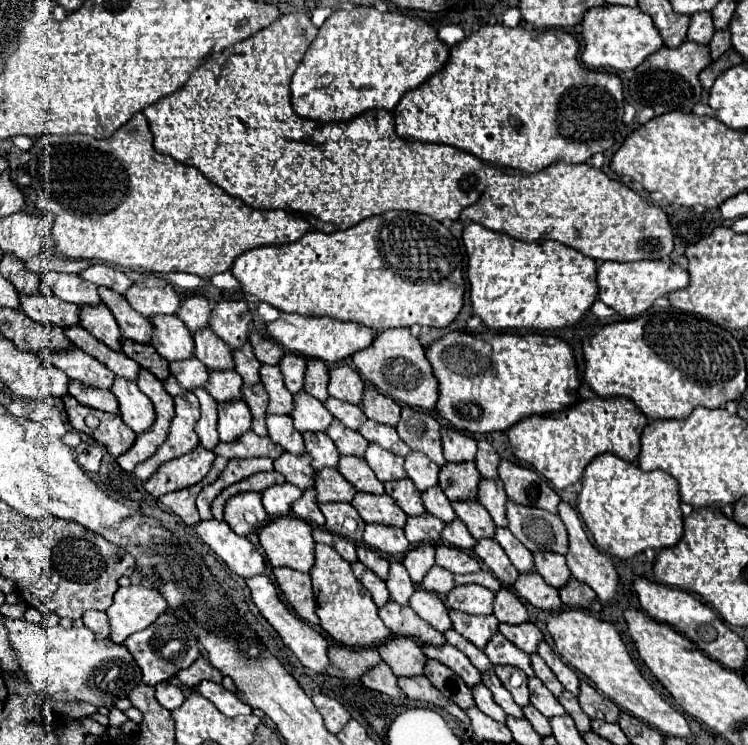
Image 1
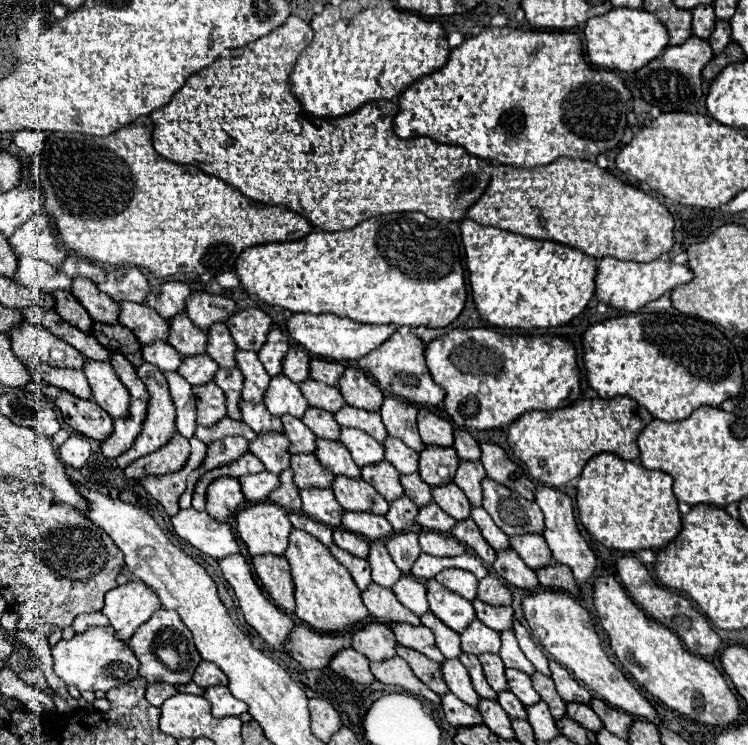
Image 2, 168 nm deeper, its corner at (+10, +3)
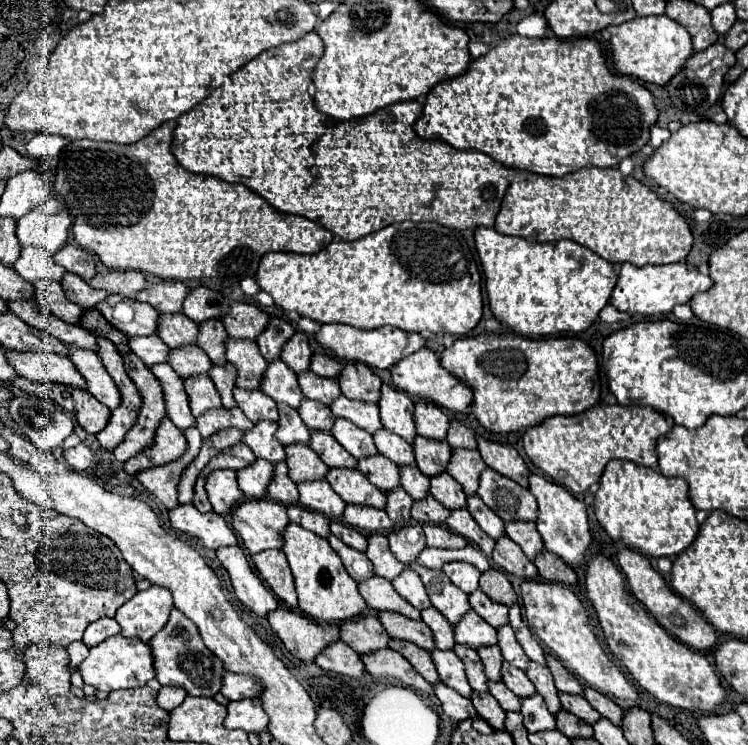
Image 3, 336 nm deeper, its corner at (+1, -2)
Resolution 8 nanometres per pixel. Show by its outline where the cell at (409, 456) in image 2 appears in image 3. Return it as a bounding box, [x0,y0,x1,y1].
[373,430,415,466]

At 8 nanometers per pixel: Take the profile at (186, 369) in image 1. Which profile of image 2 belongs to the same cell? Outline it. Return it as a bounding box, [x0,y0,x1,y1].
[142,341,182,371]

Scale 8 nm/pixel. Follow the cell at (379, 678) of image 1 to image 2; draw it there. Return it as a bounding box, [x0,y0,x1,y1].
[330,647,374,685]

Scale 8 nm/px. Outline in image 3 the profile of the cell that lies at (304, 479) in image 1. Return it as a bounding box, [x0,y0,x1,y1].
[243,422,285,464]

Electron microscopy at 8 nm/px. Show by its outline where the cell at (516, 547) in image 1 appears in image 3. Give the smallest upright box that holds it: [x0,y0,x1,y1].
[467,496,505,540]

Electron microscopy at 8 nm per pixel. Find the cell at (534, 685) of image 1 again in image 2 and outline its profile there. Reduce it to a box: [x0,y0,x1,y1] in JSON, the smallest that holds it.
[506,669,540,705]

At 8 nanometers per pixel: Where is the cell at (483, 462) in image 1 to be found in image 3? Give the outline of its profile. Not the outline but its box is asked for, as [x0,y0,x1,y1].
[447,422,477,450]

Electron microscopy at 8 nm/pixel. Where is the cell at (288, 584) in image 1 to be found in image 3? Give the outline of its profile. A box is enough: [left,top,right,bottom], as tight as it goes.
[253,550,297,610]

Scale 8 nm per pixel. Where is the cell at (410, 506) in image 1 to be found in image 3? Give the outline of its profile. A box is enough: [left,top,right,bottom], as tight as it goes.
[359,454,401,490]

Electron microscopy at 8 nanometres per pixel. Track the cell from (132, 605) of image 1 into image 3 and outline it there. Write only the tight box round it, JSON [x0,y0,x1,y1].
[115,586,173,642]

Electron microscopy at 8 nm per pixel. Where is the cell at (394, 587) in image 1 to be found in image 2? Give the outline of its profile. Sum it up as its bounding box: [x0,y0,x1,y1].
[366,541,402,587]

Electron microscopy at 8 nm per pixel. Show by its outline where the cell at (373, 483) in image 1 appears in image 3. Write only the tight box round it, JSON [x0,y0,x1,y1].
[309,430,357,468]

